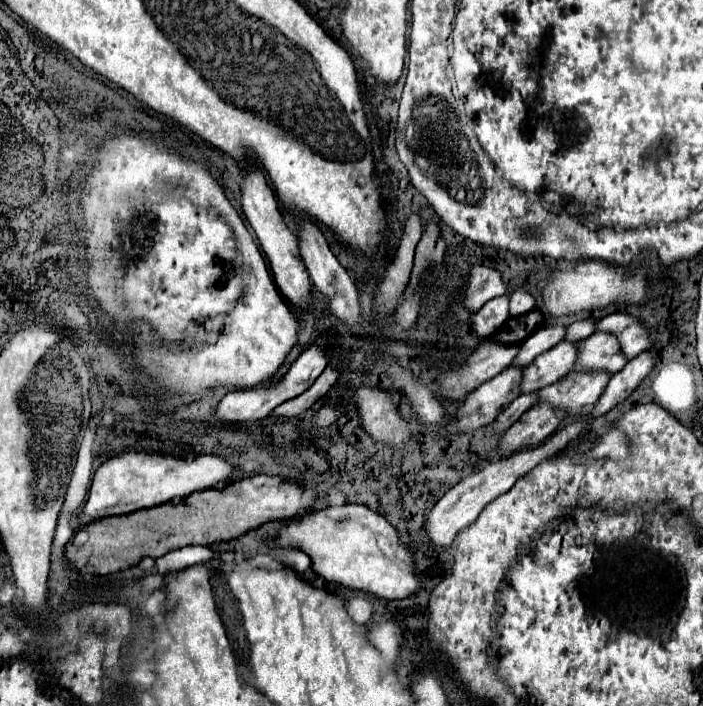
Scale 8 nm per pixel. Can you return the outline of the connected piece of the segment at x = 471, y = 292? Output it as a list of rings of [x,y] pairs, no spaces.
[[[479,265],[479,267],[473,267],[471,271],[465,305],[471,311],[479,311],[489,299],[505,295],[505,293],[507,293],[507,285],[503,283],[501,273],[497,269]]]

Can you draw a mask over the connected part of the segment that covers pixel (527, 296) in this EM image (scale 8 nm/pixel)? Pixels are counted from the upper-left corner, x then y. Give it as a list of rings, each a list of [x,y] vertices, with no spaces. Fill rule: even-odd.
[[[517,289],[517,291],[511,295],[511,305],[509,305],[511,315],[529,313],[533,307],[535,307],[535,299],[533,299],[533,295],[531,295],[529,291]]]

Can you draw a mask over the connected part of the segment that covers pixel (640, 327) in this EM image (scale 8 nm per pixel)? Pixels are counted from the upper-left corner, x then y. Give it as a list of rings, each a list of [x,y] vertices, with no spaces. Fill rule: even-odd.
[[[617,311],[617,313],[603,317],[597,325],[597,331],[615,333],[615,337],[619,339],[619,343],[623,347],[623,353],[627,353],[627,359],[637,357],[639,353],[653,347],[653,343],[655,343],[649,329],[637,317],[633,317],[629,313]]]

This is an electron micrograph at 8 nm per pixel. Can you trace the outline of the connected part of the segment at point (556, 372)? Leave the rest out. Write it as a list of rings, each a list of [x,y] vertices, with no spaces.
[[[561,341],[551,351],[539,355],[523,371],[523,391],[543,389],[559,379],[563,379],[575,365],[579,353],[579,343]]]

